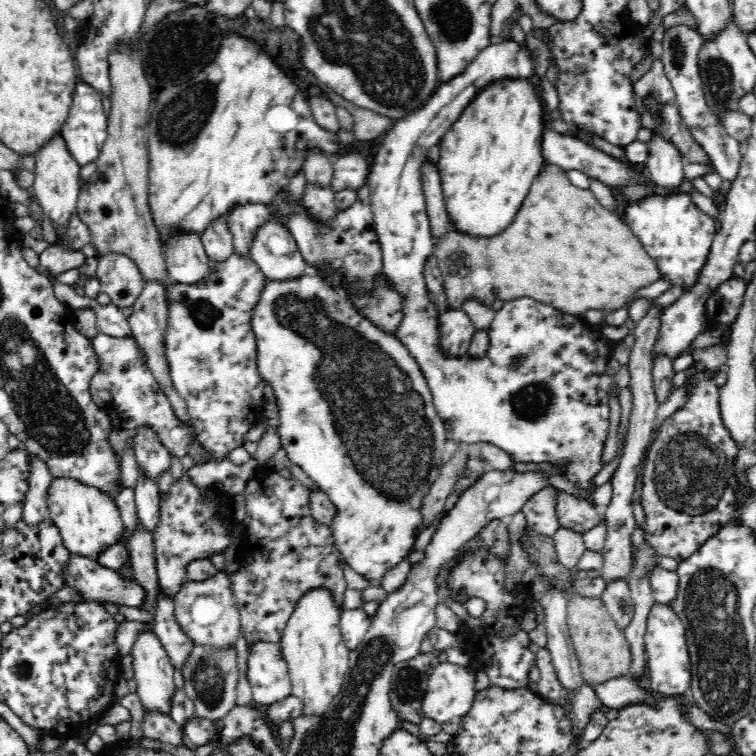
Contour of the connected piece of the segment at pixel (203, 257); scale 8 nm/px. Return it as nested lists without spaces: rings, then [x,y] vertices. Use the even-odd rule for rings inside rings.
[[[174,234],[164,246],[168,277],[175,283],[196,283],[209,275],[209,258],[197,234]]]

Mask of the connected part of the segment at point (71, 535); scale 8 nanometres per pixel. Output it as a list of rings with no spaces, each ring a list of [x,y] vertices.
[[[54,478],[49,484],[47,496],[48,514],[54,526],[59,527],[68,551],[98,561],[104,551],[123,544],[121,534],[126,530],[114,498],[101,492],[96,486],[86,485],[74,478]]]

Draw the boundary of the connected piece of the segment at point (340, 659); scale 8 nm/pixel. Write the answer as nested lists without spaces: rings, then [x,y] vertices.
[[[312,588],[298,600],[297,608],[287,621],[284,634],[281,635],[280,647],[283,659],[287,662],[289,676],[292,682],[291,694],[300,699],[302,708],[300,716],[319,716],[324,718],[331,709],[334,698],[341,692],[345,675],[349,670],[350,649],[344,646],[339,627],[340,616],[343,613],[339,602],[335,600],[329,588]]]

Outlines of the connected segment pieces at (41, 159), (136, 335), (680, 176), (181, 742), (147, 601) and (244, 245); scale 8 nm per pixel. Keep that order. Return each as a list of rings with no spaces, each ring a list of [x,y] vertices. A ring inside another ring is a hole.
[[[56,134],[52,140],[43,144],[37,150],[35,159],[33,192],[38,199],[38,205],[42,209],[43,216],[50,220],[54,230],[56,230],[56,238],[53,244],[61,248],[62,252],[74,252],[74,247],[69,244],[69,240],[65,240],[68,238],[65,231],[68,228],[68,220],[72,218],[72,214],[76,213],[77,198],[82,186],[79,173],[81,166],[67,149],[61,134]]]
[[[146,282],[142,294],[138,296],[138,300],[134,303],[134,310],[127,318],[132,337],[138,342],[143,354],[145,354],[146,366],[152,371],[156,382],[164,391],[165,397],[168,399],[174,416],[183,422],[186,426],[193,426],[190,420],[187,405],[184,397],[177,394],[176,389],[173,388],[172,380],[169,378],[169,362],[165,360],[163,352],[163,344],[165,342],[165,328],[168,320],[168,300],[166,295],[166,288],[157,282]]]
[[[652,135],[648,142],[647,176],[650,181],[660,188],[664,188],[668,195],[680,193],[680,186],[684,184],[685,176],[683,166],[685,159],[680,153],[664,141],[664,139]]]
[[[144,711],[140,730],[144,738],[158,740],[158,742],[170,744],[174,748],[182,748],[187,745],[186,738],[183,736],[183,727],[162,711]]]
[[[138,524],[138,528],[131,533],[131,538],[126,544],[128,544],[131,553],[132,576],[135,576],[135,582],[144,591],[142,604],[137,608],[154,618],[156,616],[157,599],[159,598],[159,585],[153,534],[146,532],[141,524]]]
[[[262,204],[242,206],[230,212],[226,216],[226,222],[233,236],[233,250],[251,258],[250,248],[256,240],[258,230],[271,219],[270,206]]]

